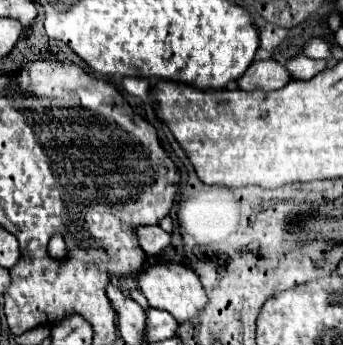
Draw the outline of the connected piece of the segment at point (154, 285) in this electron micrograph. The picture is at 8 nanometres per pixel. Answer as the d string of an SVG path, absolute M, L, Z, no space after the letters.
M156 262L144 268L138 274L138 288L146 296L148 304L152 308L160 308L170 312L176 320L188 320L200 314L200 310L206 306L208 298L204 294L204 288L200 284L200 278L184 264L178 262Z

